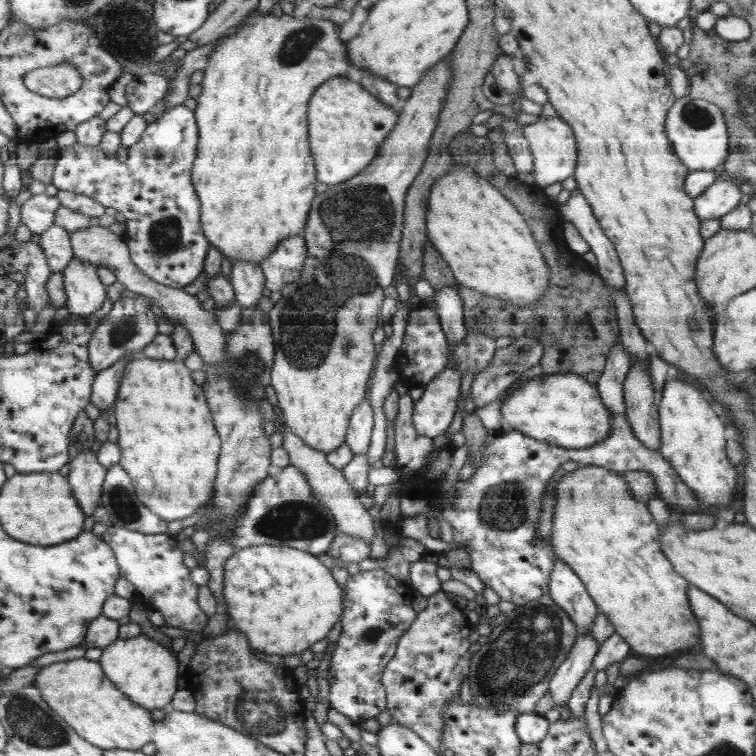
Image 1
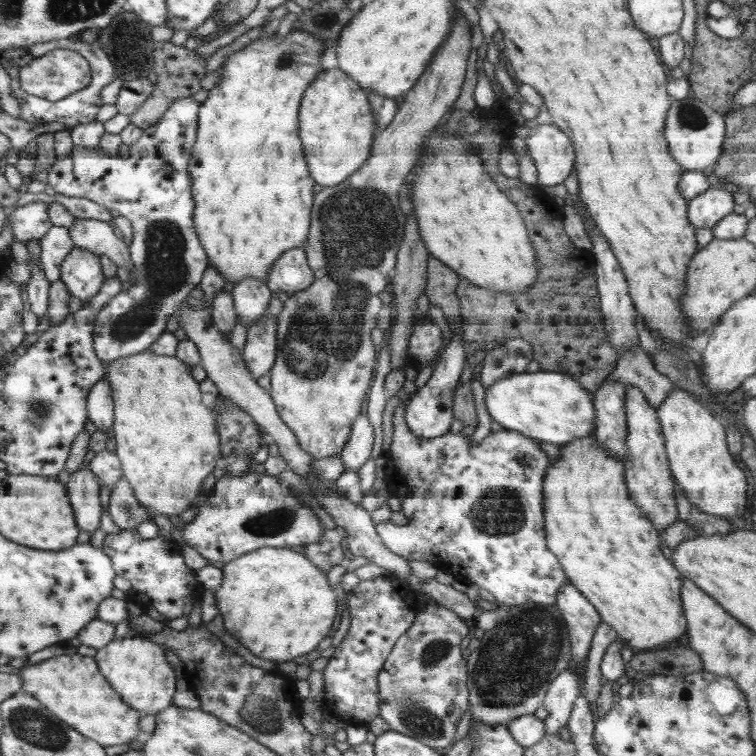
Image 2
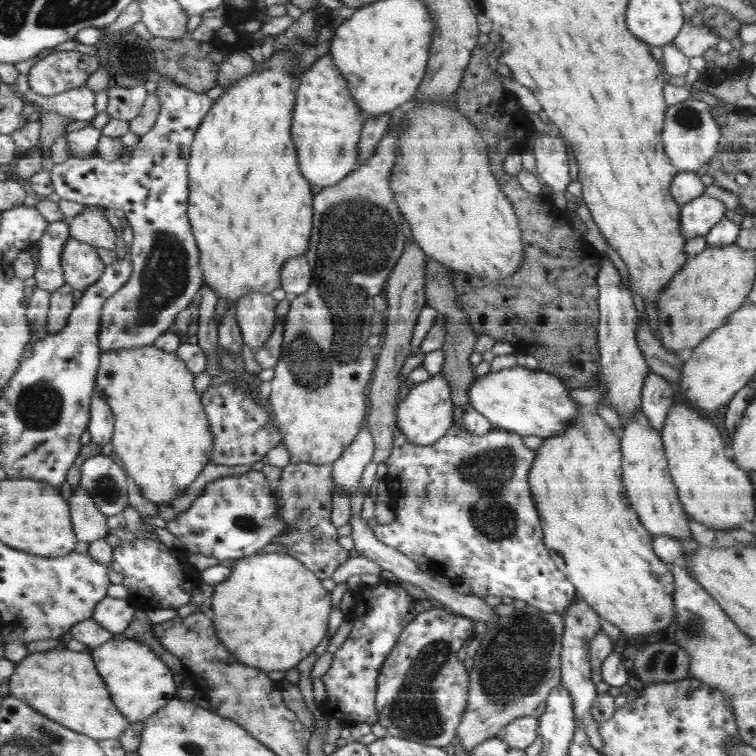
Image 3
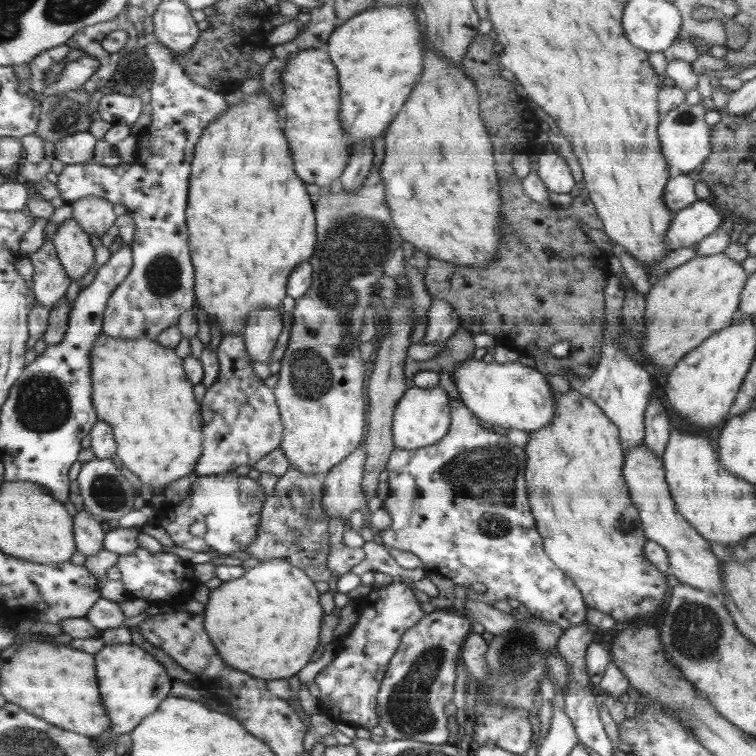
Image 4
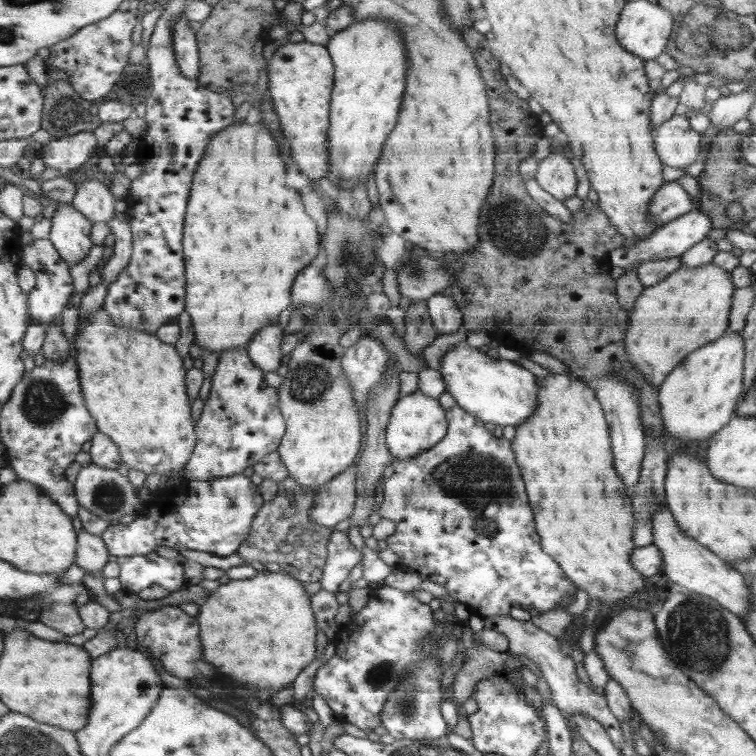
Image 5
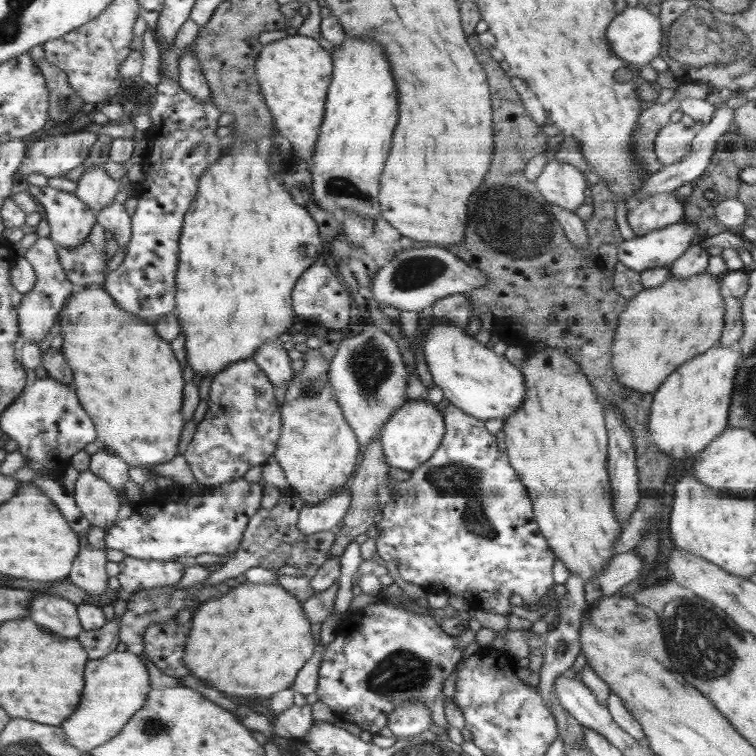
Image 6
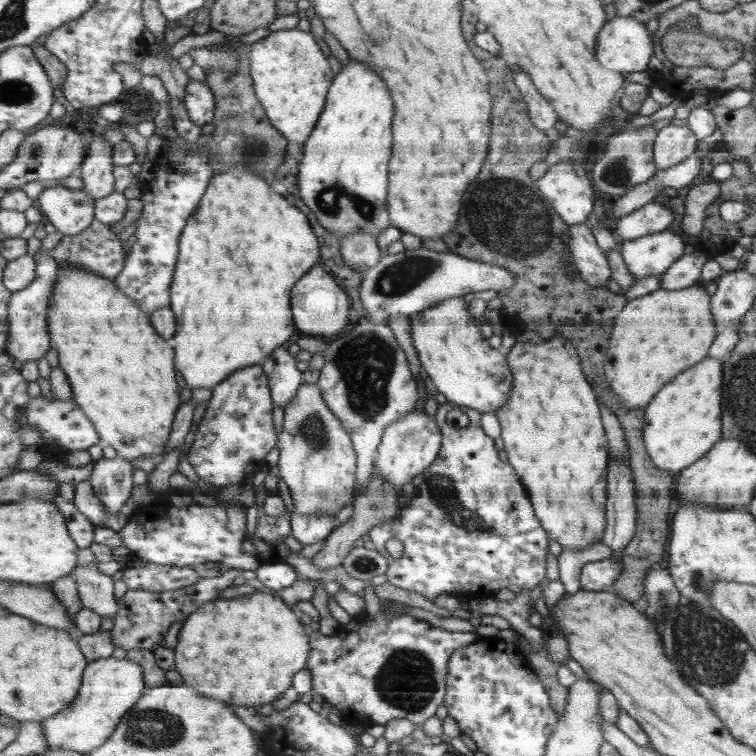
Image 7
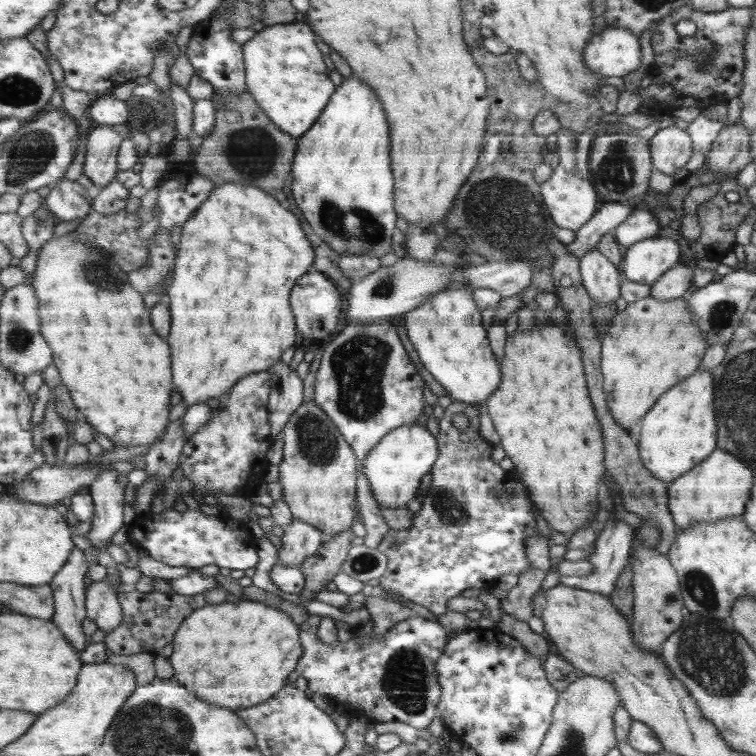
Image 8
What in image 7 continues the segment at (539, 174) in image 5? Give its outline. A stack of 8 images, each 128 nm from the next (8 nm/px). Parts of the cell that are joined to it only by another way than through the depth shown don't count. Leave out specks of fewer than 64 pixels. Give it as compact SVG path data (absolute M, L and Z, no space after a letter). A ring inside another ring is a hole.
M562 160L558 164L549 166L545 177L540 178L537 182L537 188L541 194L550 201L550 205L569 226L585 223L588 214L592 212L592 186L590 180L586 178L586 172L582 170L582 164L578 160Z

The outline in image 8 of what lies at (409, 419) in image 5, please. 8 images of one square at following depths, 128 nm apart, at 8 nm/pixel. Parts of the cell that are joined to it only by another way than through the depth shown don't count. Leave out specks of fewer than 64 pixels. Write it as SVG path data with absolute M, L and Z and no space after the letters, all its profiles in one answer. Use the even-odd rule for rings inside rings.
M419 425L401 426L392 429L373 450L362 466L362 473L366 475L372 495L378 506L388 508L407 508L408 501L416 498L420 481L424 474L431 472L439 458L440 446L436 437L426 427Z

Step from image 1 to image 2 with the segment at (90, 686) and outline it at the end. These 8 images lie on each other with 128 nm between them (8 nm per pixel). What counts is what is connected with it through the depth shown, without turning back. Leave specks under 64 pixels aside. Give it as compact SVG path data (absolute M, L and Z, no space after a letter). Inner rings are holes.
M79 653L58 655L58 657L24 668L21 674L25 681L23 691L36 696L46 707L50 707L58 718L80 732L85 738L100 742L102 746L118 746L118 744L128 745L140 737L139 721L142 714L132 709L121 699L118 692L111 688L109 682L99 672L97 663L90 656L83 656Z

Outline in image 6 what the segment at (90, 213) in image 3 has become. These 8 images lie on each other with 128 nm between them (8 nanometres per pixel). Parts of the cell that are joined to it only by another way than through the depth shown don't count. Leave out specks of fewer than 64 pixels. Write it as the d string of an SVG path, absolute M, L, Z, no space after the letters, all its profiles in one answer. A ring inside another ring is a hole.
M104 164L86 170L78 181L75 195L94 213L100 213L106 206L115 202L121 182L106 174Z

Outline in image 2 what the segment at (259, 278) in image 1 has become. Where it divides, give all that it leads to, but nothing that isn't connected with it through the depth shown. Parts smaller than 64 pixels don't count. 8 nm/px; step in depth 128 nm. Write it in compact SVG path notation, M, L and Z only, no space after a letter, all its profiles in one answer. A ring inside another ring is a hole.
M244 277L232 289L236 316L241 324L247 328L255 324L264 316L266 302L270 302L270 289L266 288L264 281L254 277Z

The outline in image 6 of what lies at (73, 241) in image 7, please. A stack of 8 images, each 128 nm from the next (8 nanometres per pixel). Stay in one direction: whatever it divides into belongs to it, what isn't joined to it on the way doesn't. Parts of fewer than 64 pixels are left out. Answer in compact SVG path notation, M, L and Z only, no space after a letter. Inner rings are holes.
M94 226L93 233L76 249L60 249L59 257L66 274L78 286L98 285L105 282L105 267L109 260L105 255L105 232L102 226Z

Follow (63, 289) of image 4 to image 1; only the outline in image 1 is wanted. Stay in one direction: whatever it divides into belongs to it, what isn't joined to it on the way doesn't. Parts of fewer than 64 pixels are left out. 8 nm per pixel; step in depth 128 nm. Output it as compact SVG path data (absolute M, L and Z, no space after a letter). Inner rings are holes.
M54 224L41 235L41 246L49 259L54 273L63 271L74 260L71 232Z

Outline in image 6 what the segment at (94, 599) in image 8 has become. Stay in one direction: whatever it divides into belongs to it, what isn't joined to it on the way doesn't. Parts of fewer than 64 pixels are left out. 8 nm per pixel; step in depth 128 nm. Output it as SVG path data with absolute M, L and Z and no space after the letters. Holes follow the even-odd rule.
M89 543L82 546L82 552L78 553L72 572L68 573L69 582L90 595L103 594L108 590L110 576L105 570L108 562L106 550Z

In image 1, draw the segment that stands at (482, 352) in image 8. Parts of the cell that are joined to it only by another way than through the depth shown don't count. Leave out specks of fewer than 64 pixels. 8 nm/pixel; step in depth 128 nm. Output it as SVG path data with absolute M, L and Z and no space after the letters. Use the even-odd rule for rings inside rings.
M579 374L541 375L527 380L506 396L500 410L505 427L567 449L594 446L613 430L613 414L602 402L597 385Z

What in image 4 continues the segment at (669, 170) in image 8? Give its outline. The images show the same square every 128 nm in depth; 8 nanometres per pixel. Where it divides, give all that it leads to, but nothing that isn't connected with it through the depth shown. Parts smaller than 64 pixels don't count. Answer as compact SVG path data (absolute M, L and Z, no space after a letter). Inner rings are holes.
M686 101L661 116L661 124L657 134L661 139L662 154L668 159L670 174L673 177L680 173L689 173L698 168L708 156L713 154L712 142L710 142L710 128L704 122L704 114L708 110L698 104L688 104Z

